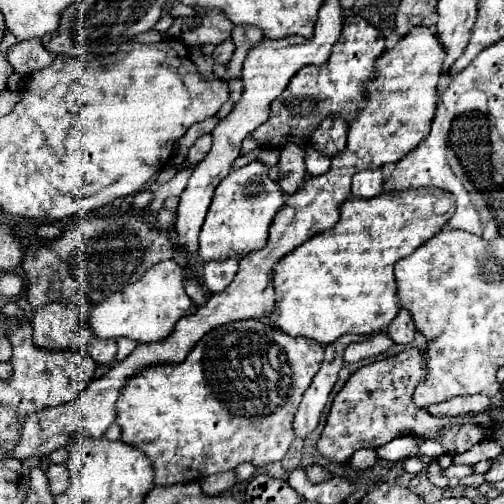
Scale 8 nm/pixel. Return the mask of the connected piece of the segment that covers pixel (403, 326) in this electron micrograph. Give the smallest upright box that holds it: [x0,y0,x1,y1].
[386,308,416,344]

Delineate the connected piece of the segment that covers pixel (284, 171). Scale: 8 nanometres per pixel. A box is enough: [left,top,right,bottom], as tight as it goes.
[280,144,306,194]

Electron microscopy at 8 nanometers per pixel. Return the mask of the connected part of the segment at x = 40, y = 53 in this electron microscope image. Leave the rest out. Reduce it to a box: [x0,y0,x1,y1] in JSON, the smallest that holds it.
[6,38,52,76]

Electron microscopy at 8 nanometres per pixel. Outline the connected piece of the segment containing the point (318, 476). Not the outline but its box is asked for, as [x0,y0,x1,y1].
[306,464,332,484]

